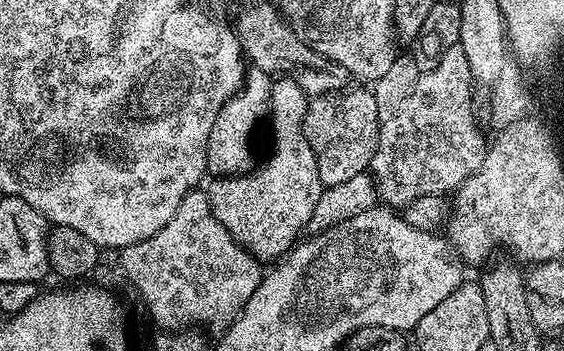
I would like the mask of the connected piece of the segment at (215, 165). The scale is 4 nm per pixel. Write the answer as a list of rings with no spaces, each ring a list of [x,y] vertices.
[[[254,67],[246,70],[242,87],[227,100],[225,107],[221,107],[221,111],[213,123],[213,131],[209,131],[209,143],[207,144],[208,174],[219,177],[234,177],[240,173],[248,172],[256,164],[255,149],[251,144],[255,141],[255,132],[262,125],[264,128],[265,122],[271,116],[272,84],[273,77],[265,71]]]

